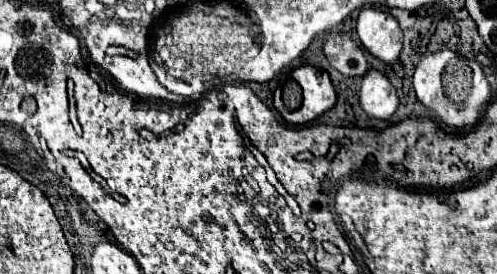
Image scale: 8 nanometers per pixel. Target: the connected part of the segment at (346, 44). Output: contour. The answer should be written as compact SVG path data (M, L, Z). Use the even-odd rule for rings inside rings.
M346 35L328 37L324 43L324 53L334 69L338 69L342 75L354 77L364 75L368 71L368 61L364 57L364 51Z

